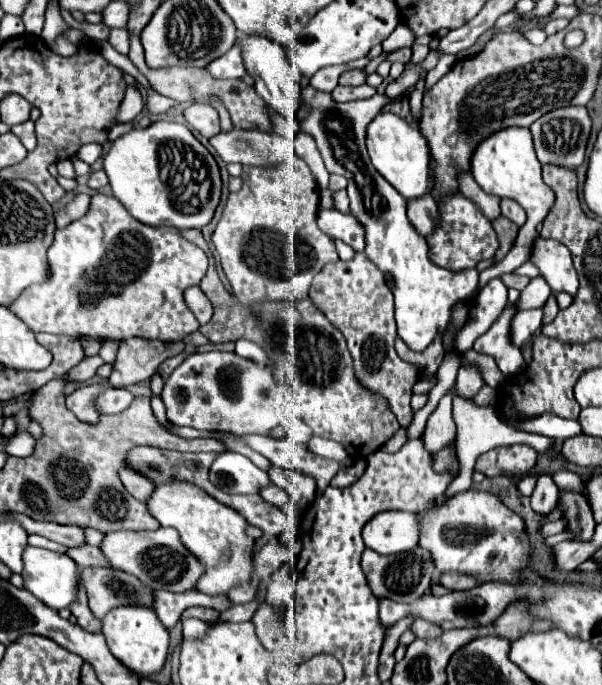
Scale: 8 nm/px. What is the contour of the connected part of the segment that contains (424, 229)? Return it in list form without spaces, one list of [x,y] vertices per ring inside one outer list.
[[[425,194],[419,198],[407,200],[407,218],[421,236],[427,236],[429,232],[433,232],[437,224],[437,206],[433,196]]]

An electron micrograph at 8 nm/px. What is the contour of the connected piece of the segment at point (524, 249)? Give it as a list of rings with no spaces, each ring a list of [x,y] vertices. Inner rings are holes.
[[[511,126],[511,128],[503,128],[499,132],[493,132],[489,138],[481,140],[475,150],[477,152],[473,152],[473,158],[471,158],[471,174],[477,180],[477,184],[489,194],[517,200],[527,210],[527,224],[521,226],[513,250],[505,256],[505,260],[501,264],[495,266],[499,270],[499,274],[513,272],[515,268],[523,266],[525,262],[529,262],[533,258],[532,246],[535,238],[539,238],[537,224],[547,216],[549,208],[553,206],[555,196],[553,196],[553,190],[541,178],[541,164],[535,156],[529,128]]]

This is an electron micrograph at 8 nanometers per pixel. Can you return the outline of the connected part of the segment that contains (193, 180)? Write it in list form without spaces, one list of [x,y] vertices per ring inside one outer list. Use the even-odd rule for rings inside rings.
[[[153,122],[147,128],[133,128],[131,132],[119,136],[109,152],[103,156],[103,170],[109,176],[113,196],[127,208],[127,212],[147,226],[175,226],[183,228],[203,228],[211,222],[213,212],[221,196],[221,176],[217,162],[209,150],[191,134],[185,124],[179,122]]]

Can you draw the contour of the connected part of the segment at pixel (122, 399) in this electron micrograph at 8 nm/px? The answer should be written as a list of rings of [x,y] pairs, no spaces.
[[[105,388],[105,390],[101,390],[101,392],[95,396],[95,400],[93,400],[93,404],[95,404],[95,408],[97,408],[97,412],[99,412],[101,416],[119,414],[119,412],[123,412],[131,402],[133,402],[133,394],[127,392],[125,388]]]

